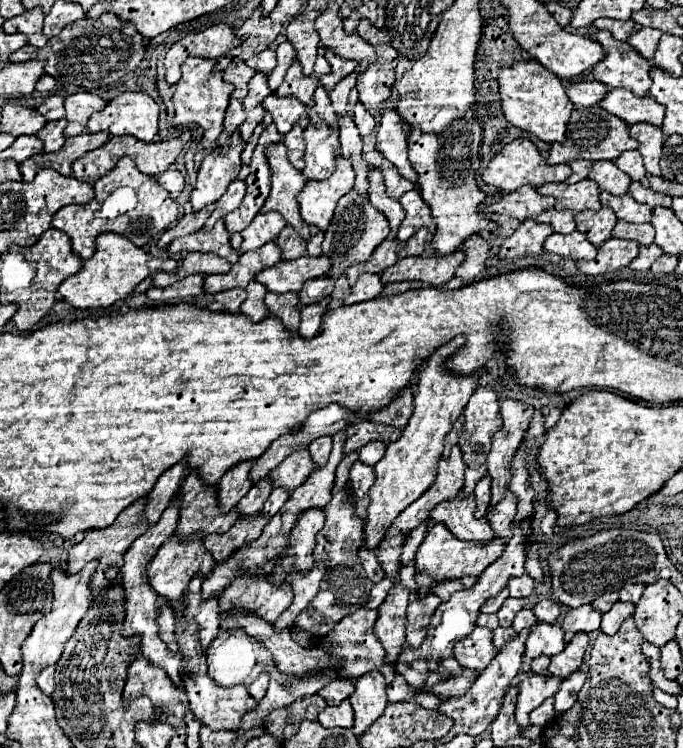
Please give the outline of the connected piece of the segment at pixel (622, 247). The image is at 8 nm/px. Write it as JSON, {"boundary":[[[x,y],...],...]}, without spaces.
{"boundary":[[[608,239],[598,247],[598,255],[592,261],[578,261],[578,269],[584,275],[604,275],[610,271],[616,271],[620,267],[626,267],[636,255],[638,255],[638,243],[636,241],[624,241],[624,239]]]}

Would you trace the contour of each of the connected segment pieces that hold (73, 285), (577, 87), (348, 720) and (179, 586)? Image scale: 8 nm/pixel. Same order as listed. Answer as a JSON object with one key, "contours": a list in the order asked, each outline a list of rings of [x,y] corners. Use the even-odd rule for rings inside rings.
{"contours":[[[[106,233],[96,239],[96,253],[84,261],[82,269],[68,277],[60,285],[60,295],[78,309],[96,309],[96,307],[110,307],[118,299],[124,299],[130,295],[140,281],[144,281],[150,273],[154,271],[174,271],[176,263],[174,259],[156,259],[142,249],[138,249],[134,243],[130,243],[126,237],[116,235],[116,233]]],[[[582,81],[582,83],[574,83],[566,95],[568,99],[576,105],[576,107],[592,107],[596,105],[606,93],[610,91],[608,85],[602,85],[598,81]]],[[[342,701],[336,707],[326,707],[318,717],[322,727],[352,727],[352,707],[348,701]]],[[[170,537],[156,553],[156,557],[148,563],[146,567],[146,577],[148,577],[148,585],[164,599],[168,601],[178,601],[190,579],[194,575],[198,575],[198,571],[202,571],[202,577],[210,575],[210,567],[214,567],[214,559],[210,557],[210,553],[204,551],[204,545],[202,545],[202,539],[188,539],[186,543],[178,541],[178,537]]]]}

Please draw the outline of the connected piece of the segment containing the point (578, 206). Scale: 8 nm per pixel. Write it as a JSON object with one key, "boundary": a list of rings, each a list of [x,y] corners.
{"boundary":[[[584,179],[574,185],[568,183],[546,183],[538,187],[540,195],[552,195],[556,199],[556,209],[570,209],[572,213],[580,213],[586,209],[600,209],[600,189],[594,181]]]}

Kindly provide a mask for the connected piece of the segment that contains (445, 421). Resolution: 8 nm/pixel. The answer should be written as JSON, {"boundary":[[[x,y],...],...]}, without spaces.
{"boundary":[[[454,337],[446,347],[442,345],[420,369],[418,373],[418,395],[414,397],[414,415],[408,421],[402,437],[386,447],[386,455],[374,465],[376,481],[368,491],[368,521],[364,529],[364,545],[368,549],[379,546],[392,521],[410,505],[418,495],[426,493],[434,483],[434,473],[438,469],[438,459],[444,451],[444,439],[450,433],[454,421],[464,411],[470,395],[478,387],[478,373],[456,377],[448,375],[444,369],[444,361],[464,345],[464,337]]]}

